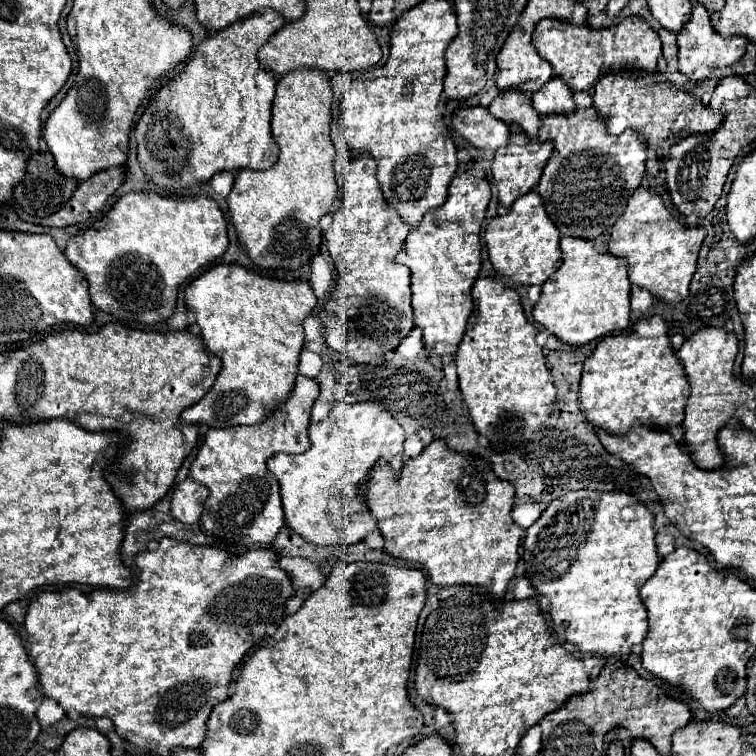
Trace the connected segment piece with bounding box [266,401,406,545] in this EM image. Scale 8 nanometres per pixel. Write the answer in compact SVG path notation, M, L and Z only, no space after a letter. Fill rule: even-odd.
M378 403L334 405L324 421L310 425L312 447L306 453L278 453L266 461L268 469L280 481L286 523L314 545L354 545L362 541L376 529L376 519L368 511L360 483L364 483L380 457L388 459L399 472L403 467L404 439L400 423Z

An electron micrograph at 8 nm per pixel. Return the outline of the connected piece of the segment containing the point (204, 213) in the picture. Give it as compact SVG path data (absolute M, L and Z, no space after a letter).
M148 191L124 193L114 207L90 227L70 237L66 245L66 257L76 265L90 283L92 303L110 313L118 321L138 321L144 325L156 325L166 321L178 299L178 287L202 267L216 261L228 247L228 229L222 209L208 195L194 197L164 197Z

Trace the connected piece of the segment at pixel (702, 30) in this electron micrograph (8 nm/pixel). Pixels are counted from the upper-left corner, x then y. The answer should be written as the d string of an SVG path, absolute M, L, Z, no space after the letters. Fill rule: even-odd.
M696 5L692 9L692 15L688 23L680 29L678 33L678 61L680 61L680 73L684 73L692 81L700 81L712 73L712 69L732 65L740 61L746 53L748 39L744 35L732 35L732 37L722 37L714 31L710 25L710 13L706 11L704 5Z

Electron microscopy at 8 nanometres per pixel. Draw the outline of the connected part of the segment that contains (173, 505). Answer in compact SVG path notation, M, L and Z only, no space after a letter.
M186 479L176 485L172 493L172 501L170 501L170 511L178 521L192 525L200 519L208 495L210 491L206 485Z

